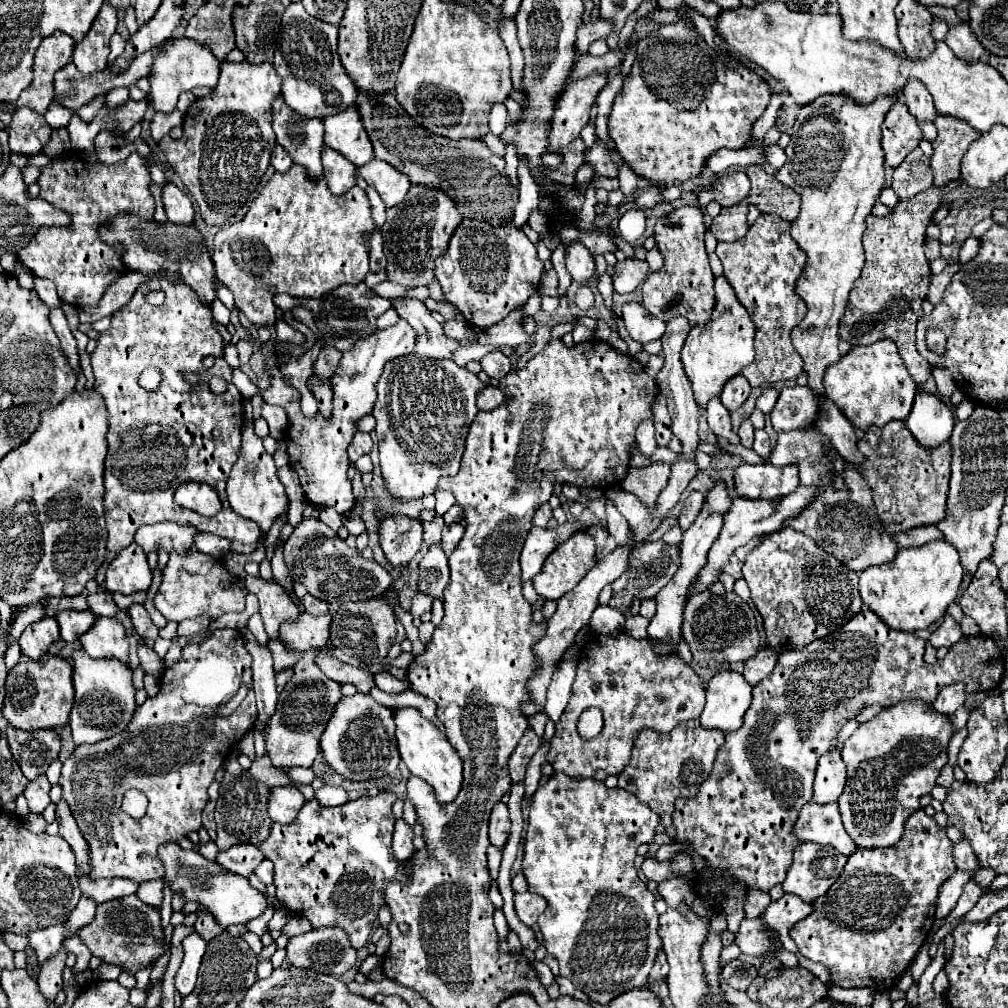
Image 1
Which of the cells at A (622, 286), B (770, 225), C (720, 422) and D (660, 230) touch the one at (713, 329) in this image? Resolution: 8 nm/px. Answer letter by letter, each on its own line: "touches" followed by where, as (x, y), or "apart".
A: apart
B: touches (749, 317)
C: touches (709, 401)
D: touches (714, 292)

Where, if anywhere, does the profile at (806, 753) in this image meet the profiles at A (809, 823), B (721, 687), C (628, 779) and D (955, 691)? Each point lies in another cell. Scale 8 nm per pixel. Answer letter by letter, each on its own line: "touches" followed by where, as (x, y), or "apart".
A: touches (797, 820)
B: touches (745, 713)
C: touches (705, 780)
D: touches (951, 684)

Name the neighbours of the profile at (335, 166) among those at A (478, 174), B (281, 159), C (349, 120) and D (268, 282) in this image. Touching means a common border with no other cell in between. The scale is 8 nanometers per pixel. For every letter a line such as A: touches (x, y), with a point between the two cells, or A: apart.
A: apart
B: apart
C: touches (342, 156)
D: touches (335, 193)

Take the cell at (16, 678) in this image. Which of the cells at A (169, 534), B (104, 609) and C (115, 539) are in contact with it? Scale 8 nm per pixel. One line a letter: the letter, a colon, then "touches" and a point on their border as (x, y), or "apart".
A: apart
B: apart
C: apart

